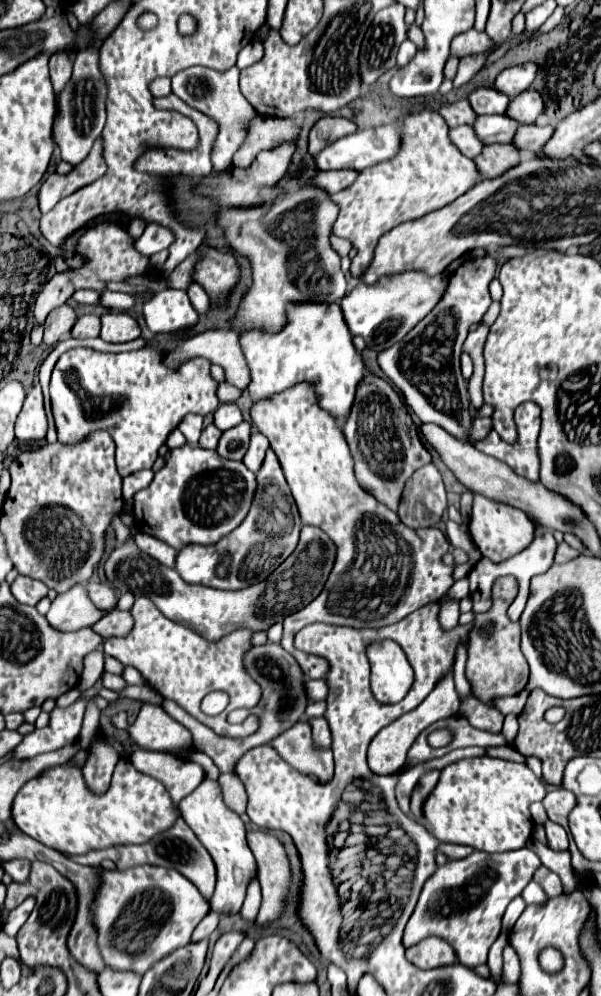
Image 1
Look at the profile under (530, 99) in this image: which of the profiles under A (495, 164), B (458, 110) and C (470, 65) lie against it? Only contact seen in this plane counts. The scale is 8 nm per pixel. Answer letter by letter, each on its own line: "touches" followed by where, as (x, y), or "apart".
A: apart
B: apart
C: apart

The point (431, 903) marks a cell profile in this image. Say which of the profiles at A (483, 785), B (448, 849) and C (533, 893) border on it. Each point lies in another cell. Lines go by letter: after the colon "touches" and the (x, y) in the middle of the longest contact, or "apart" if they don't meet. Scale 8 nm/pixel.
A: touches (499, 852)
B: touches (463, 857)
C: touches (525, 887)

